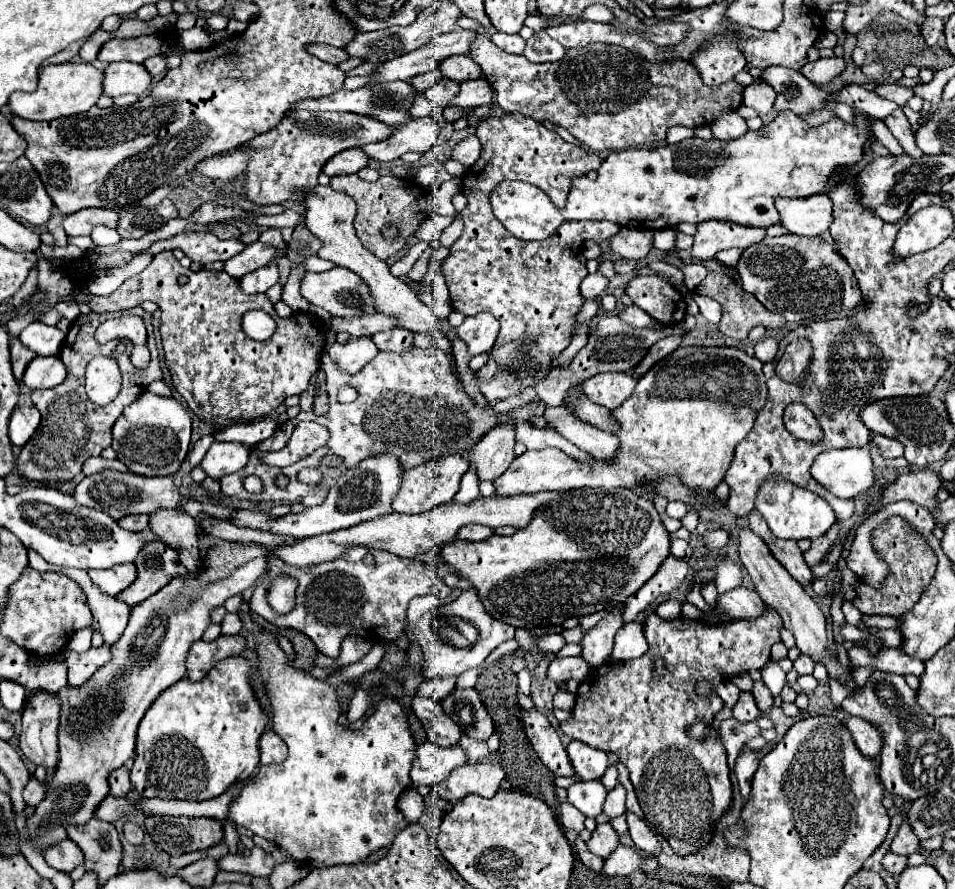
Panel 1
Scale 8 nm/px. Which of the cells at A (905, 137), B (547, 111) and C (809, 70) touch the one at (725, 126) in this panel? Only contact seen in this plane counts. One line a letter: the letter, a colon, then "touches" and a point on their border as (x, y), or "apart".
A: apart
B: touches (723, 115)
C: apart

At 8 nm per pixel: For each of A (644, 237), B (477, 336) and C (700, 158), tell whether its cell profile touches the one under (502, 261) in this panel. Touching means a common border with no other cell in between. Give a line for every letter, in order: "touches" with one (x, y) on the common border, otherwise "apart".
A: touches (615, 233)
B: touches (496, 319)
C: touches (594, 220)

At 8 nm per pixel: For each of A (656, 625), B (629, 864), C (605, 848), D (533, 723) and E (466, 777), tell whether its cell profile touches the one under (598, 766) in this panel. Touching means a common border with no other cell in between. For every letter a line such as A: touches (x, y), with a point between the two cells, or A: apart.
A: touches (591, 746)
B: apart
C: apart
D: touches (570, 761)
E: apart

